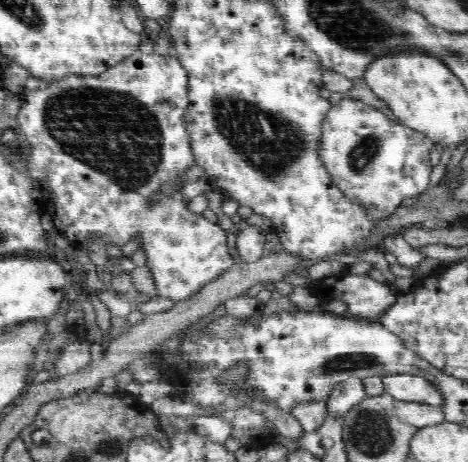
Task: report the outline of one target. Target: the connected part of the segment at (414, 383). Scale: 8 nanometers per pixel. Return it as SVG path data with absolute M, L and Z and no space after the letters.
M395 373L382 379L384 393L397 401L419 402L442 407L444 399L440 391L427 379L408 373Z

